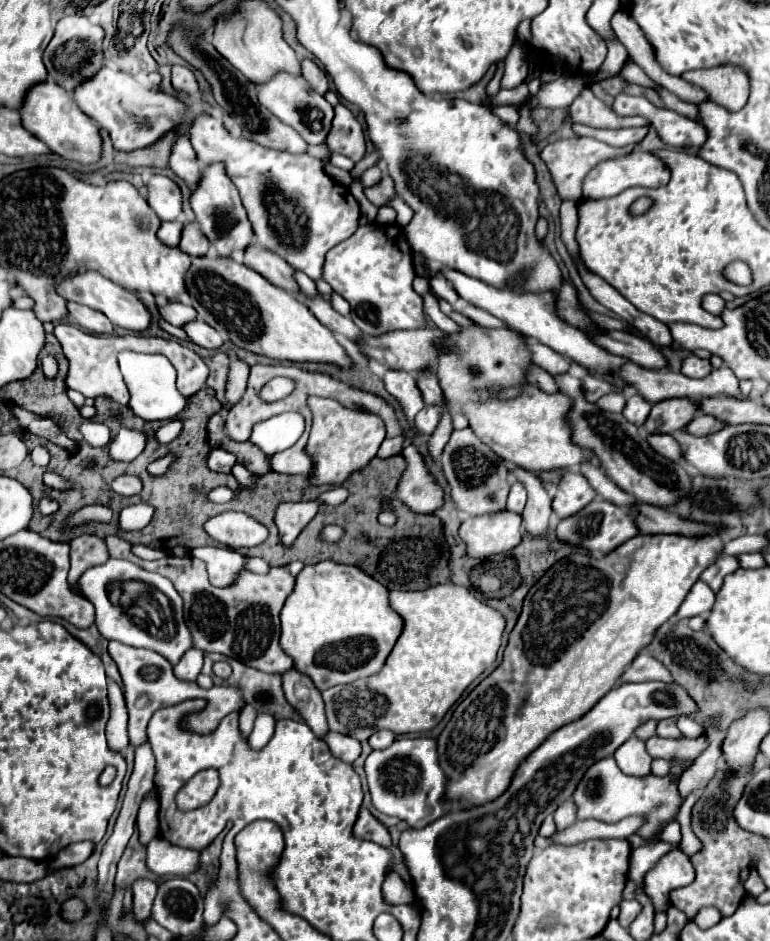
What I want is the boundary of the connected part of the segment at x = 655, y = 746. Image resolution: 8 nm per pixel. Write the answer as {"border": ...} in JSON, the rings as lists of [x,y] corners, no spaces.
{"border":[[[702,734],[700,738],[660,738],[650,736],[646,740],[646,750],[652,758],[662,758],[670,762],[670,774],[678,780],[684,772],[682,762],[690,762],[698,758],[708,748],[708,736]]]}

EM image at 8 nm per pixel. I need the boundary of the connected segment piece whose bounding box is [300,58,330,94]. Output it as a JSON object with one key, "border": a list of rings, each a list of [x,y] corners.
{"border":[[[304,58],[300,62],[300,68],[302,68],[302,76],[306,76],[306,80],[310,80],[310,84],[314,84],[314,88],[318,88],[318,92],[322,92],[322,94],[328,92],[330,78],[322,66],[318,66],[314,60]]]}

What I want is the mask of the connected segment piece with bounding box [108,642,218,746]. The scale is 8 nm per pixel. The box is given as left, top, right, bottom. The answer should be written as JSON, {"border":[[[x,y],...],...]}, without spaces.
{"border":[[[110,642],[108,644],[108,654],[118,664],[118,670],[122,674],[122,680],[124,680],[124,686],[126,686],[124,696],[126,696],[126,706],[128,706],[128,736],[130,736],[132,746],[140,746],[142,742],[146,742],[148,720],[152,718],[152,714],[158,708],[172,706],[172,704],[178,704],[182,700],[188,700],[188,698],[204,698],[208,702],[216,702],[218,686],[212,686],[212,688],[204,690],[196,682],[178,680],[172,672],[172,664],[154,650],[144,650],[144,648],[126,646],[126,644],[120,644],[120,642]]]}

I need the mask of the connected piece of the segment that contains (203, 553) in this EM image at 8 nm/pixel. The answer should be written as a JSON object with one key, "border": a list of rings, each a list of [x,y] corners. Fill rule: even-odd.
{"border":[[[214,546],[194,548],[192,556],[206,562],[210,584],[220,588],[234,584],[238,578],[238,572],[246,570],[246,558],[230,548],[214,548]]]}

